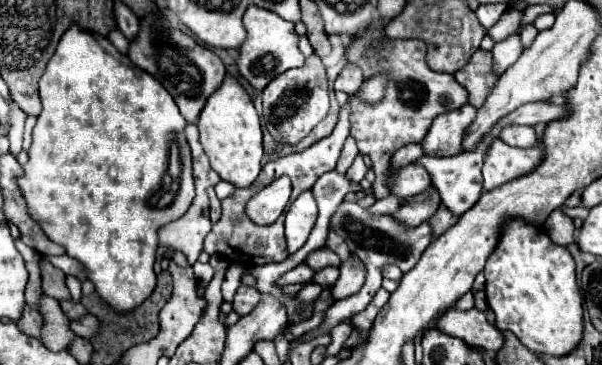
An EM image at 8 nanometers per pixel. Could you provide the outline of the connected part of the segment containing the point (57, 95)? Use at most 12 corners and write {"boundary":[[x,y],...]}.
{"boundary":[[71,25],[17,187],[117,313],[195,197],[187,121]]}

